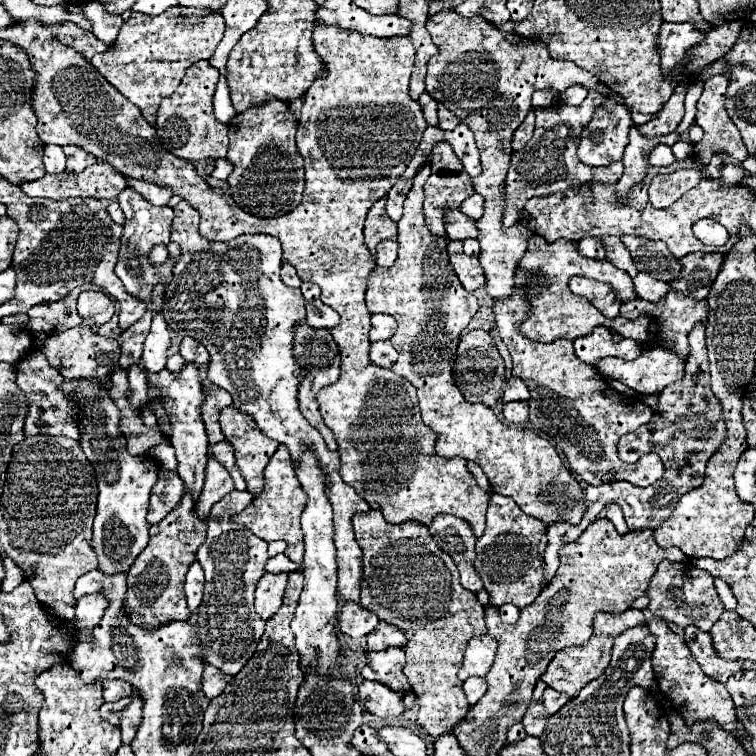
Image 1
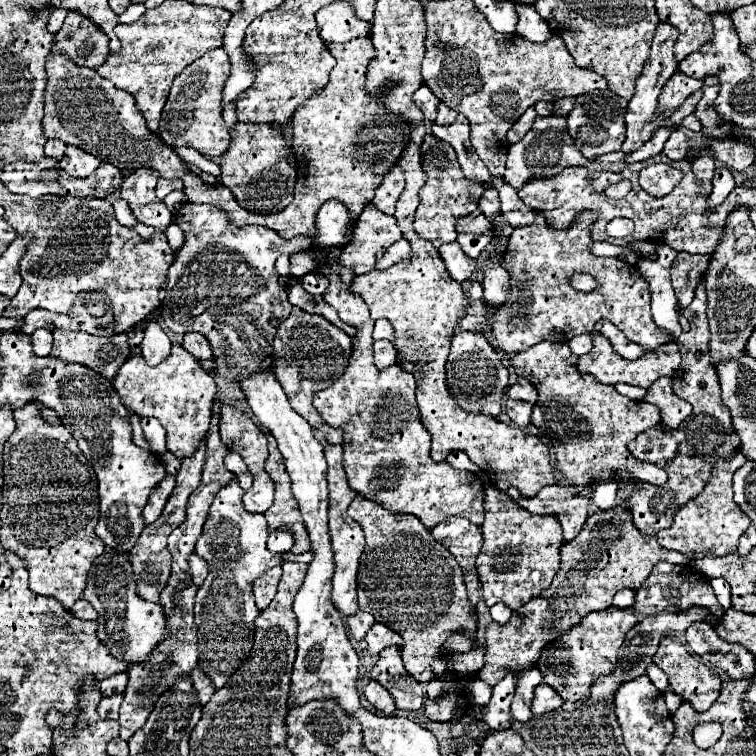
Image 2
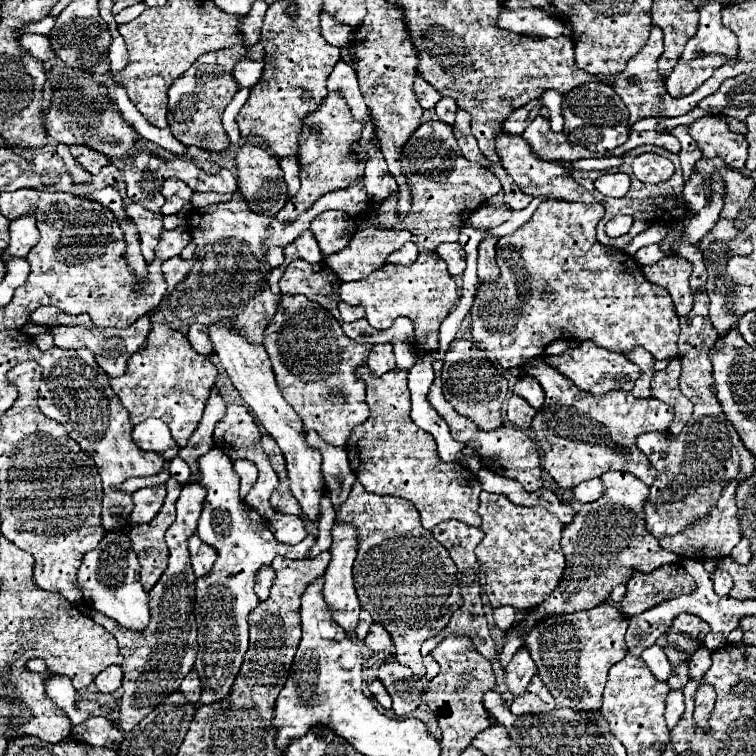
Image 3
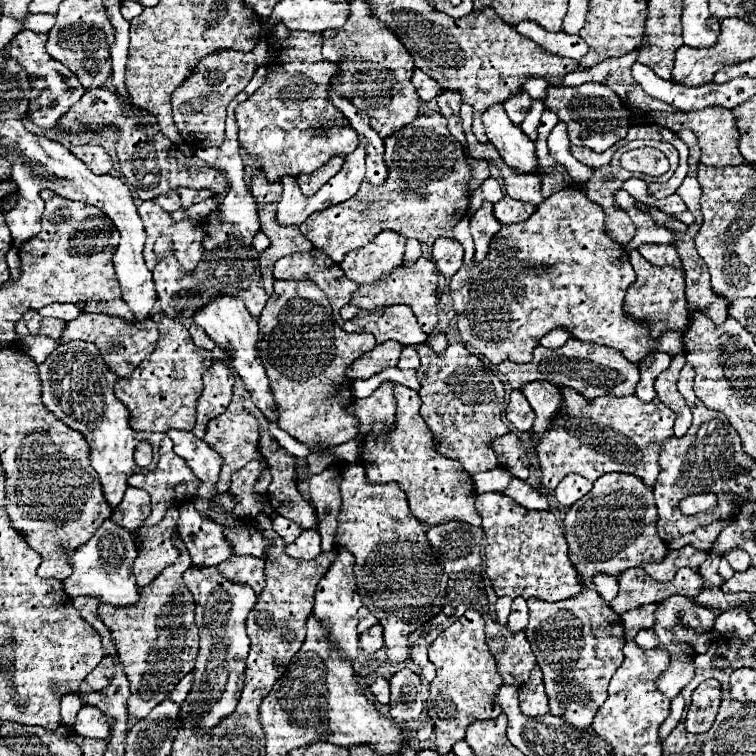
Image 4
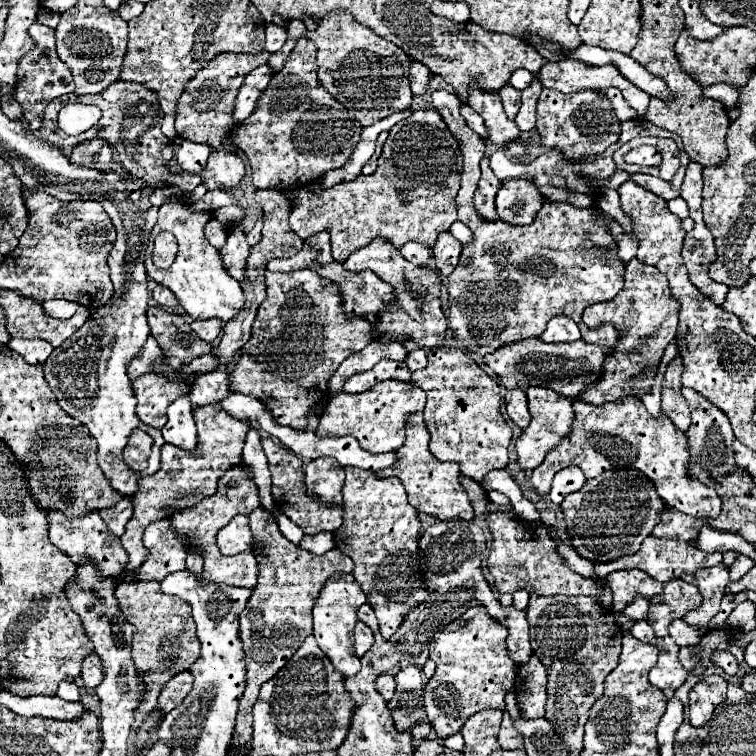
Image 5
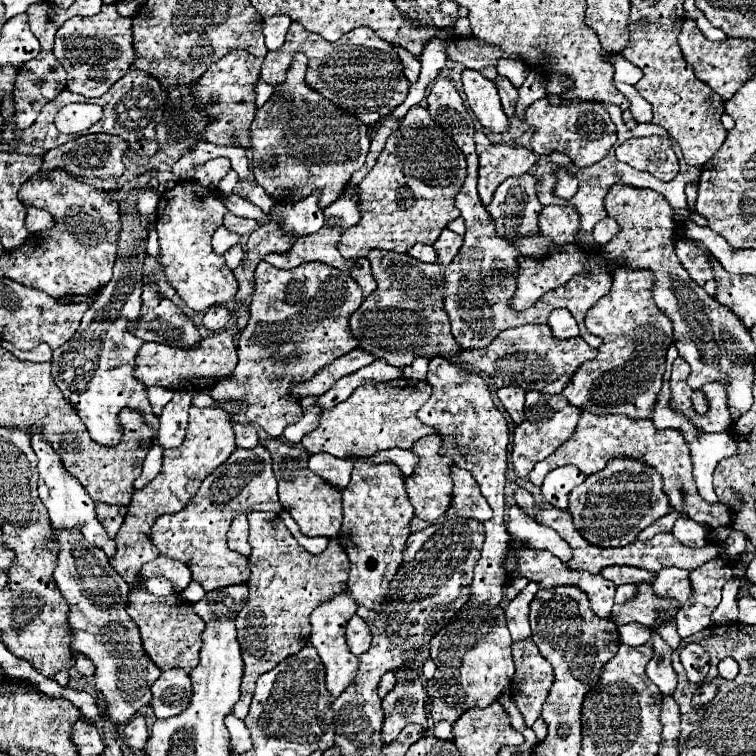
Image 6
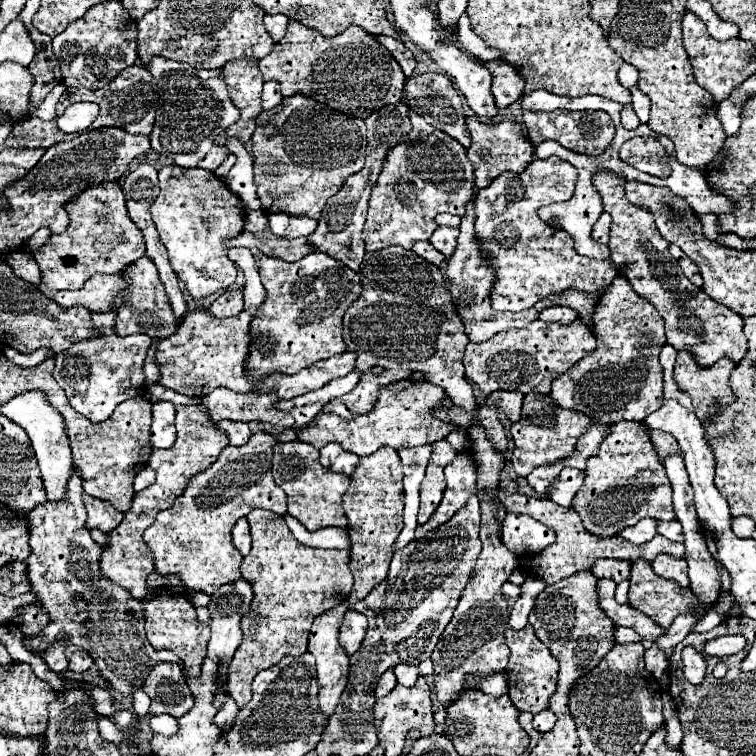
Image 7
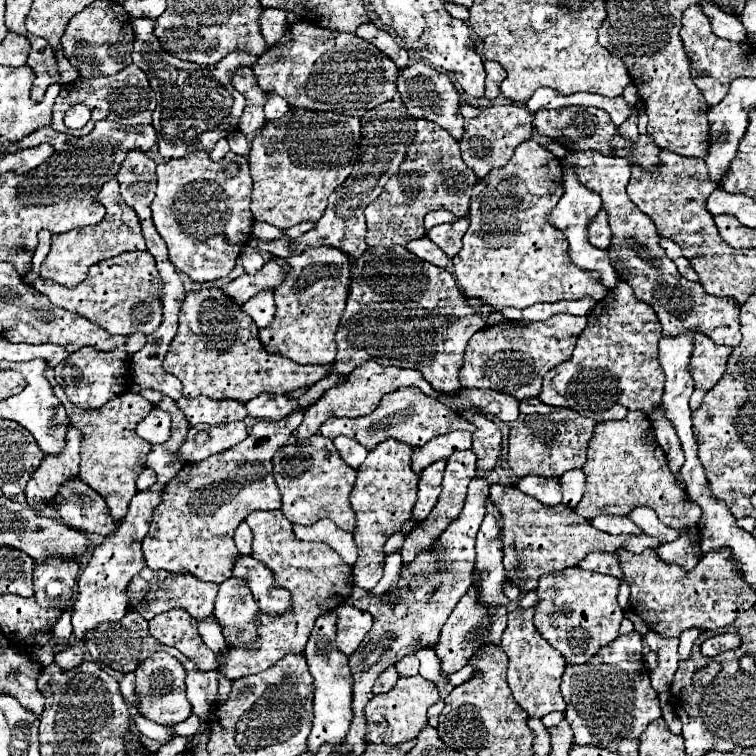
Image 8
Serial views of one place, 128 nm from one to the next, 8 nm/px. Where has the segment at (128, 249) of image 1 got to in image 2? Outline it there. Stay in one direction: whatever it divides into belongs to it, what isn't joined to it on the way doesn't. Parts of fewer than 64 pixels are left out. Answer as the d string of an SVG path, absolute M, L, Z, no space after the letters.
M142 168L132 172L120 188L120 198L124 198L136 216L140 224L154 226L160 232L166 232L166 228L172 222L172 212L166 208L162 200L156 198L154 186L158 182L158 174Z

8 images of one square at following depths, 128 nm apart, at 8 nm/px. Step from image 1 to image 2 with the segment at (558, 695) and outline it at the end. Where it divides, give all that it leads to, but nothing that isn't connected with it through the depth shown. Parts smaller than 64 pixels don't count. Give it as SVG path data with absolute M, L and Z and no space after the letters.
M540 684L534 690L534 702L532 702L532 714L544 714L544 712L552 712L556 708L560 708L564 704L564 700L552 692L550 686Z

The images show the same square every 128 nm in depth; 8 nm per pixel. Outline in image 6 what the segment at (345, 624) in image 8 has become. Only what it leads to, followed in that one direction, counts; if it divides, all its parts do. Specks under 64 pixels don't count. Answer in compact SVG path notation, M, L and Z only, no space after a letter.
M352 616L352 618L350 618L348 628L346 628L346 640L348 640L350 652L356 654L356 656L364 654L364 652L370 648L372 634L370 634L368 624L366 624L360 616Z

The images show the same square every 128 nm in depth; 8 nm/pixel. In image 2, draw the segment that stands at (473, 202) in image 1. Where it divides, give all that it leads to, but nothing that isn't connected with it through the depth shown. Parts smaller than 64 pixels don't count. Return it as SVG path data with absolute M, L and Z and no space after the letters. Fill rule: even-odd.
M536 116L534 128L518 144L512 144L508 150L504 182L510 184L518 192L528 180L556 176L568 166L586 166L590 170L616 170L616 172L620 172L620 162L626 158L622 152L606 154L598 162L590 162L580 154L580 150L574 144L570 144L570 138L568 140L564 138L564 144L562 144L562 134L568 136L566 128L568 128L566 116ZM486 190L484 196L480 198L480 204L478 204L478 210L490 220L490 222L496 222L500 226L506 226L508 222L500 216L500 200L498 200L498 190Z

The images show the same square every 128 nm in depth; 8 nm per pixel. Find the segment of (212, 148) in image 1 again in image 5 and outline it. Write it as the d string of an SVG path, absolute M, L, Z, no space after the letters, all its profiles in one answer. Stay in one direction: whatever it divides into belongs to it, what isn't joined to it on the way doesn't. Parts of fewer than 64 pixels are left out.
M270 52L260 54L220 54L212 58L184 88L176 104L176 132L180 138L218 148L222 138L232 130L232 110L244 78L268 62Z

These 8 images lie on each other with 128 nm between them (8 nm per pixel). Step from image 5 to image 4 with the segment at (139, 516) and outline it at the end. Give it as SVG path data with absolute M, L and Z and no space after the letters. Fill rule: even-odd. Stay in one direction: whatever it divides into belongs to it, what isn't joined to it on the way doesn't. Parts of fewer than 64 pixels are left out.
M232 402L228 406L228 410L224 414L220 414L218 418L214 418L210 424L208 424L208 430L206 430L206 442L222 456L224 460L224 466L222 466L222 472L220 472L220 480L218 480L218 490L220 492L226 492L228 486L230 486L230 476L246 466L250 460L262 460L262 456L258 454L258 438L260 438L260 432L258 432L258 422L256 418L238 402ZM164 438L164 442L160 442L160 460L158 460L156 468L146 472L146 474L132 474L128 478L128 484L136 486L136 488L142 488L150 494L152 514L144 520L144 524L158 524L164 518L168 506L180 506L184 502L184 498L186 498L186 502L194 500L194 494L200 486L200 480L194 476L194 472L188 468L188 464L180 456L174 454L170 438Z

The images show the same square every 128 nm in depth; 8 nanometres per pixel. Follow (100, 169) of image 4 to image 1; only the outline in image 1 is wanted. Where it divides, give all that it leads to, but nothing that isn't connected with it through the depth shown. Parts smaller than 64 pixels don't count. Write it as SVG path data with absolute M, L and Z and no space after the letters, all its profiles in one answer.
M64 146L62 150L64 150L66 158L68 158L66 172L76 172L76 174L78 174L78 172L82 172L84 168L88 168L88 166L92 166L92 164L96 164L96 162L98 162L98 160L96 160L96 156L88 154L86 150L76 148L76 146Z

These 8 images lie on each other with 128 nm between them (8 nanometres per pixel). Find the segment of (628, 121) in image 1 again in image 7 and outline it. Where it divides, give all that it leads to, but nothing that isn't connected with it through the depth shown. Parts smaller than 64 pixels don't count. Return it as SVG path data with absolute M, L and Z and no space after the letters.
M524 110L522 112L522 122L528 130L528 138L534 146L538 146L544 140L554 140L560 146L578 152L578 154L588 154L588 156L598 156L602 154L612 138L614 138L614 124L606 112L570 112L570 110L552 110L552 112L538 112L538 110Z

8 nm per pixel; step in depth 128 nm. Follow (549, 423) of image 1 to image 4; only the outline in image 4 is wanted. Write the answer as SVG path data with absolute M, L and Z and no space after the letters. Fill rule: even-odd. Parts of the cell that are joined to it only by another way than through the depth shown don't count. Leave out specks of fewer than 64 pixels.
M488 202L472 216L470 228L472 228L474 242L476 242L476 254L474 254L476 262L484 260L484 256L488 254L488 248L490 248L490 240L498 232L500 226L502 224L496 222L496 218L492 214L492 204L488 204ZM558 386L558 390L562 392L560 412L556 412L554 422L542 434L540 442L536 444L536 454L538 454L538 462L540 462L540 470L542 470L542 486L548 490L554 490L560 484L560 480L568 474L580 474L594 482L604 472L626 472L626 474L638 476L646 486L652 488L656 484L656 478L660 472L660 466L658 466L660 444L672 436L672 426L674 426L676 414L672 410L668 410L664 404L660 404L658 398L654 398L652 402L642 402L638 396L632 394L632 396L624 396L624 398L604 396L604 398L586 400L572 388Z

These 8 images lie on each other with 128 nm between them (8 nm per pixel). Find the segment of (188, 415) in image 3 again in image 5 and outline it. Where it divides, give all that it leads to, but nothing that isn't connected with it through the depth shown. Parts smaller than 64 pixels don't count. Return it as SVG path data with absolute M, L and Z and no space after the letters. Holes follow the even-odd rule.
M160 306L148 308L148 324L150 324L152 336L158 340L164 352L166 364L174 372L180 372L182 366L190 364L194 358L200 358L212 352L212 346L200 340L182 316L168 314ZM152 370L144 374L144 378L136 378L132 382L134 396L138 400L136 416L154 428L162 428L166 424L166 408L182 394L192 390L190 380L170 380L164 378L160 372Z

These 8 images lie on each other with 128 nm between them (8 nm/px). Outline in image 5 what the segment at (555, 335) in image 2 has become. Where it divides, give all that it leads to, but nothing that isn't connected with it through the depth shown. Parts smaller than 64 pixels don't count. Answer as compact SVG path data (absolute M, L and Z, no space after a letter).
M432 92L432 104L446 120L464 156L456 206L458 220L474 234L474 240L462 248L460 264L448 276L448 322L454 338L462 342L466 352L482 358L504 344L540 336L554 316L568 316L580 326L584 342L614 346L620 336L614 324L596 328L582 324L582 310L612 300L624 284L626 262L618 258L616 240L608 232L608 224L612 224L614 218L606 214L596 216L596 208L584 210L568 202L546 200L530 226L480 220L472 196L480 178L480 160L486 146L476 138L476 132L466 126L460 114L462 102L454 92Z

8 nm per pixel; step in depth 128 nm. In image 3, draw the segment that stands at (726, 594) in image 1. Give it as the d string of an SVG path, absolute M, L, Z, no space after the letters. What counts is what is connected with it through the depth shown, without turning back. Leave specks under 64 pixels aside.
M716 570L714 572L714 592L718 594L718 596L724 596L724 594L728 594L732 590L732 578L730 578L730 574L726 572L726 570Z

